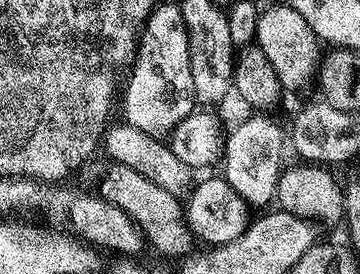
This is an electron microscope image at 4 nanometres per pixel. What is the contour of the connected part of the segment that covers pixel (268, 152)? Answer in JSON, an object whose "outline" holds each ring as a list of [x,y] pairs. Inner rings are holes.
{"outline":[[[252,113],[249,116],[245,123],[240,123],[232,132],[230,130],[227,132],[222,154],[222,166],[224,165],[222,177],[247,201],[249,208],[264,209],[269,206],[267,203],[271,204],[276,197],[284,143],[286,147],[286,131],[285,128],[283,131],[272,117],[265,114]]]}

